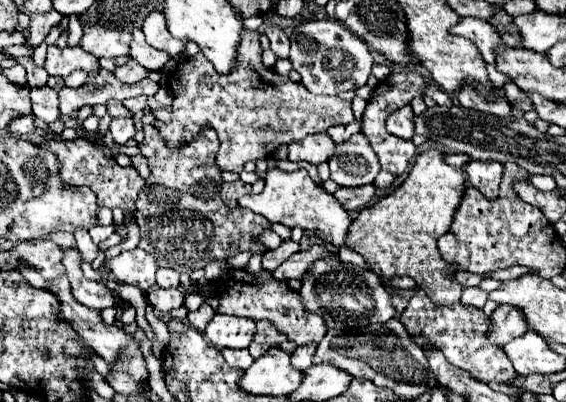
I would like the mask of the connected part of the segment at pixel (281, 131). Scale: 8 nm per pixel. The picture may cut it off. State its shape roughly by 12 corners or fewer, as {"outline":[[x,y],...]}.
{"outline":[[243,31],[231,75],[203,53],[167,77],[171,145],[203,129],[215,165],[247,161],[331,125],[349,101],[313,95],[261,63]]}

